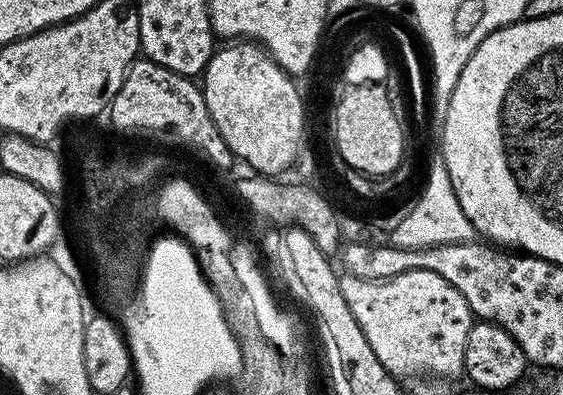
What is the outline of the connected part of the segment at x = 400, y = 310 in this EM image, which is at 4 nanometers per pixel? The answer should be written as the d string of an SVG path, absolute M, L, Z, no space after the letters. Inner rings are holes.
M418 269L386 280L363 280L348 274L343 277L340 289L350 306L350 314L354 314L358 326L362 326L362 334L366 334L366 342L370 342L370 350L378 354L378 362L393 376L403 378L407 372L417 372L415 375L420 378L449 378L463 373L466 338L470 338L474 317L466 298L446 278Z

